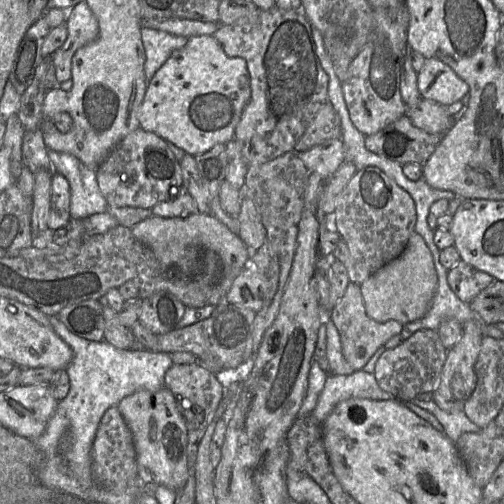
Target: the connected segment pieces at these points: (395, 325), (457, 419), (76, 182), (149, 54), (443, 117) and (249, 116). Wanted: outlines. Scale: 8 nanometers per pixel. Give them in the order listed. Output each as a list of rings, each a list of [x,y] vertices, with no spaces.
[[[350,282],[343,297],[330,310],[330,319],[339,333],[345,359],[355,369],[362,369],[374,353],[393,336],[401,333],[403,325],[395,320],[377,322],[366,313],[361,286]]]
[[[413,399],[412,402],[432,413],[444,428],[444,434],[452,441],[457,439],[465,432],[478,432],[480,428],[471,422],[463,411],[451,412],[441,409],[434,401],[422,401]]]
[[[52,149],[47,153],[54,172],[62,174],[70,184],[72,219],[85,219],[107,211],[109,205],[97,183],[96,170],[69,153]]]
[[[147,27],[141,28],[141,36],[146,59],[144,73],[148,84],[172,52],[185,46],[188,38]]]
[[[424,98],[416,106],[407,108],[406,114],[416,127],[430,134],[446,133],[455,122],[440,104]]]
[[[274,6],[268,10],[257,9],[236,22],[221,24],[213,34],[225,54],[241,57],[247,63],[251,96],[235,128],[247,166],[259,165],[277,158],[294,147],[313,120],[320,107],[328,100],[329,76],[323,70],[313,40],[312,26],[302,10],[281,10]]]

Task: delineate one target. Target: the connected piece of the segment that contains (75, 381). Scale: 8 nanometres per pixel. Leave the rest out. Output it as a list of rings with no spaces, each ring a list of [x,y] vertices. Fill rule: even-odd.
[[[50,317],[50,323],[55,333],[69,345],[73,357],[66,367],[70,379],[68,395],[58,402],[44,432],[33,441],[45,455],[38,478],[42,485],[53,491],[61,491],[88,502],[87,493],[81,488],[94,485],[91,451],[103,414],[138,390],[156,392],[164,388],[165,373],[174,363],[167,352],[118,349],[106,340],[91,341],[77,336],[58,317]],[[65,434],[69,434],[70,448],[63,455],[59,441]]]

